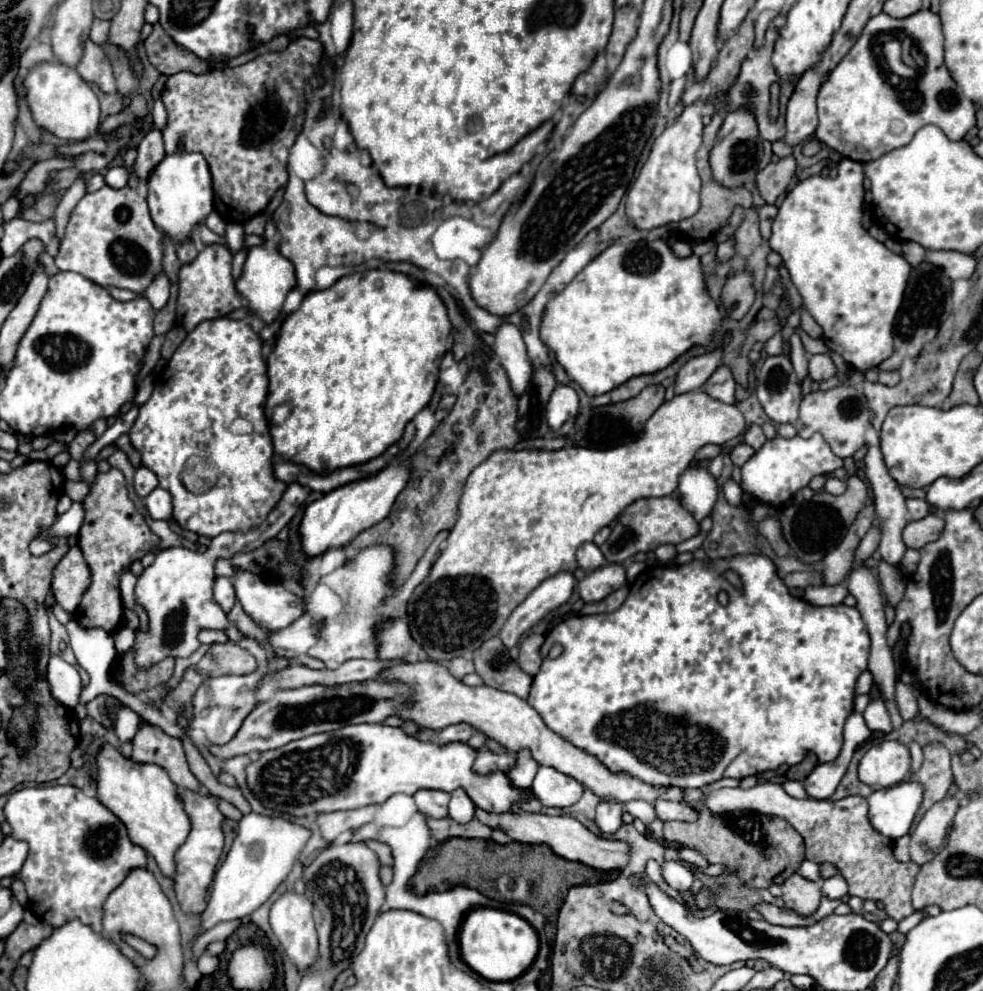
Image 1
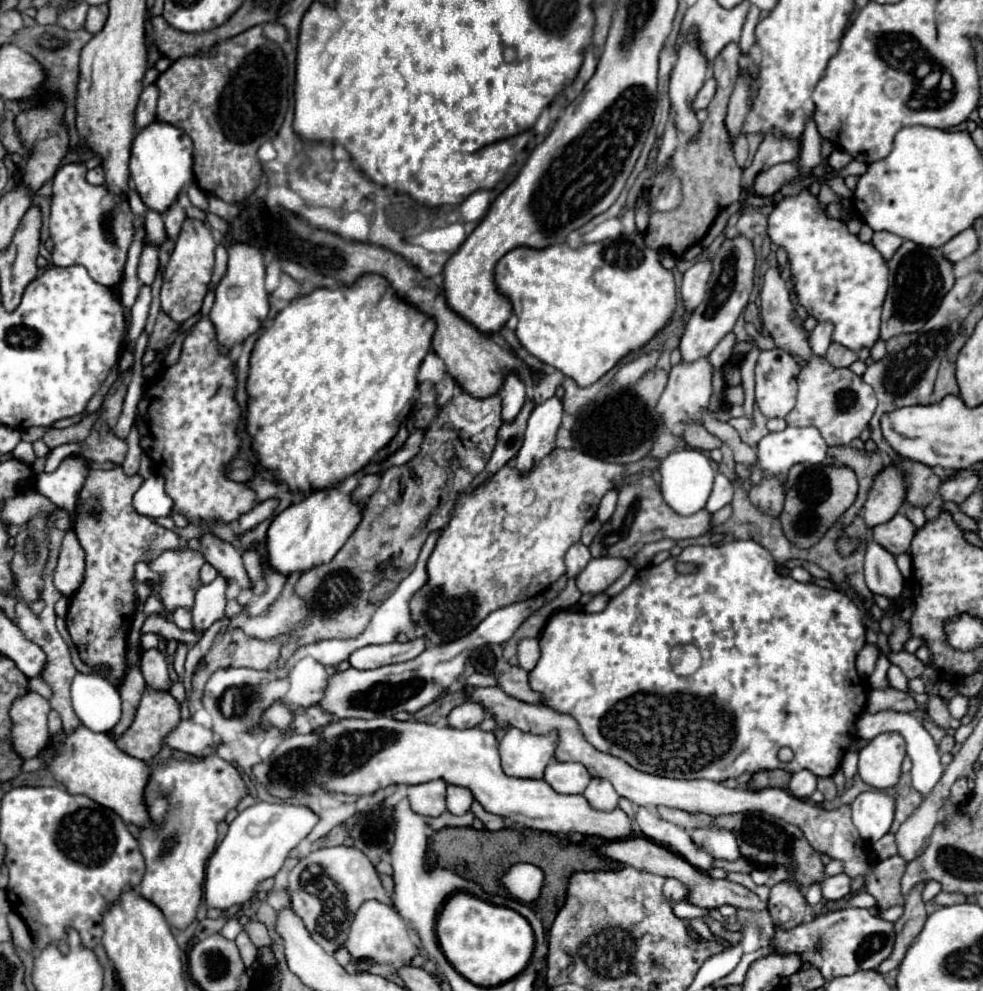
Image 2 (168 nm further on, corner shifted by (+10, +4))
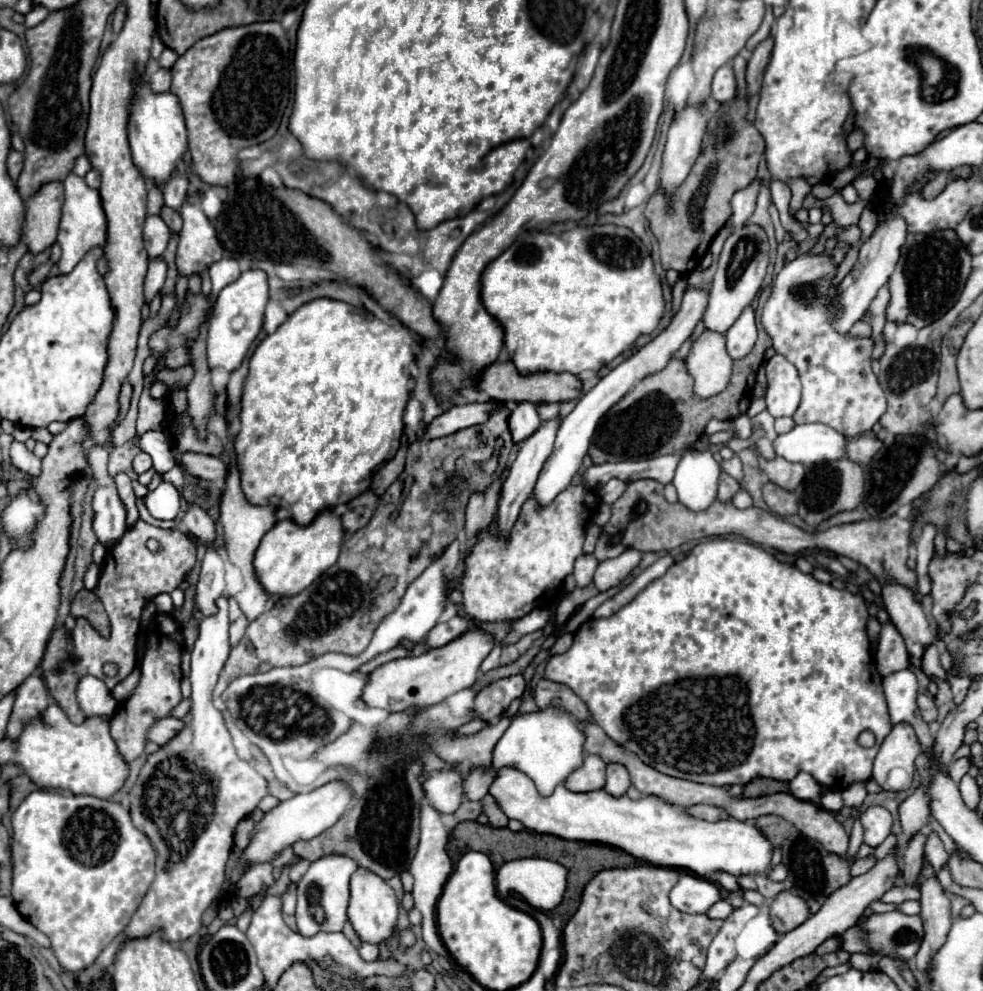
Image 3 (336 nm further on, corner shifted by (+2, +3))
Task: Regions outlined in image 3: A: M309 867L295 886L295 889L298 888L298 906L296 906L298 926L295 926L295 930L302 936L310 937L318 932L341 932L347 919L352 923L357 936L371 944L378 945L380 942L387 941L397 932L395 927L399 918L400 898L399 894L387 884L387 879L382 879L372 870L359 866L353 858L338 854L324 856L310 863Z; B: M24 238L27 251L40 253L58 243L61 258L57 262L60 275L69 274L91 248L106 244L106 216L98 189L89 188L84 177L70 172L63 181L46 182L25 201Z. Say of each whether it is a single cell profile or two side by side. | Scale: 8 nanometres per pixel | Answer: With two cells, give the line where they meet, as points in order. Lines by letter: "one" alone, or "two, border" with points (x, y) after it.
A: two, border (359, 866), (349, 877), (347, 918)
B: two, border (63, 181), (61, 184), (63, 186), (63, 202), (57, 225), (56, 242)

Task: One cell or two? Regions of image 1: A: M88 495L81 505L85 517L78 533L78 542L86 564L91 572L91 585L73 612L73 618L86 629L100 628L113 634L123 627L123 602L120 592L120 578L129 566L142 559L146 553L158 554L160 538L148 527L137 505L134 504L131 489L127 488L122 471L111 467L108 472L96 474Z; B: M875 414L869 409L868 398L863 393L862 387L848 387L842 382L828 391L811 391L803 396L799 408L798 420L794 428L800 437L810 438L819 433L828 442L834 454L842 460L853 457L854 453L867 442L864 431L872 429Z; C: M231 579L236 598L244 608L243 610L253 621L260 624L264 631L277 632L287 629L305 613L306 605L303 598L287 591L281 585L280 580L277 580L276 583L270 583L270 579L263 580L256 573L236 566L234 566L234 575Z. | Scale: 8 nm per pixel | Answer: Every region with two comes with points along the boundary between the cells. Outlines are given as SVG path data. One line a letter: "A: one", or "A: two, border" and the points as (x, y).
A: one
B: one
C: one

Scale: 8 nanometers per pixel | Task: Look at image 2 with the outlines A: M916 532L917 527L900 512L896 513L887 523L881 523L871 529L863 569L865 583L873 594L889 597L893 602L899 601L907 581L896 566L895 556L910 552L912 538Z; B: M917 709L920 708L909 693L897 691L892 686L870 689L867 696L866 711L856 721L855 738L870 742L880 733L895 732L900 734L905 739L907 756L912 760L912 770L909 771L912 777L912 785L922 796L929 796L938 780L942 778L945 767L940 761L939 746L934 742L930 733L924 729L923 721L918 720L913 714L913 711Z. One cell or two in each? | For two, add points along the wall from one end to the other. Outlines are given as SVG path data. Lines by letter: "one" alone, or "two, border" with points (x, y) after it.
A: two, border (870, 539), (879, 542), (894, 556)
B: two, border (866, 711), (878, 712), (891, 709), (912, 712)

